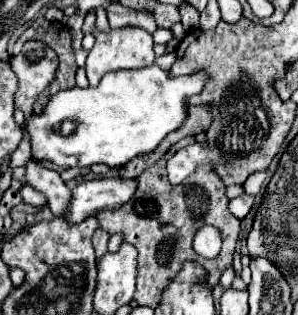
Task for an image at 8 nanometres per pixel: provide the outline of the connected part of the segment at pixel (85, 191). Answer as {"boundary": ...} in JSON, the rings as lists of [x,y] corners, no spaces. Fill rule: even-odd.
{"boundary":[[[102,177],[94,181],[84,181],[72,191],[72,203],[68,211],[70,223],[80,223],[84,217],[98,215],[104,209],[116,209],[128,203],[138,189],[136,179],[122,177]]]}

